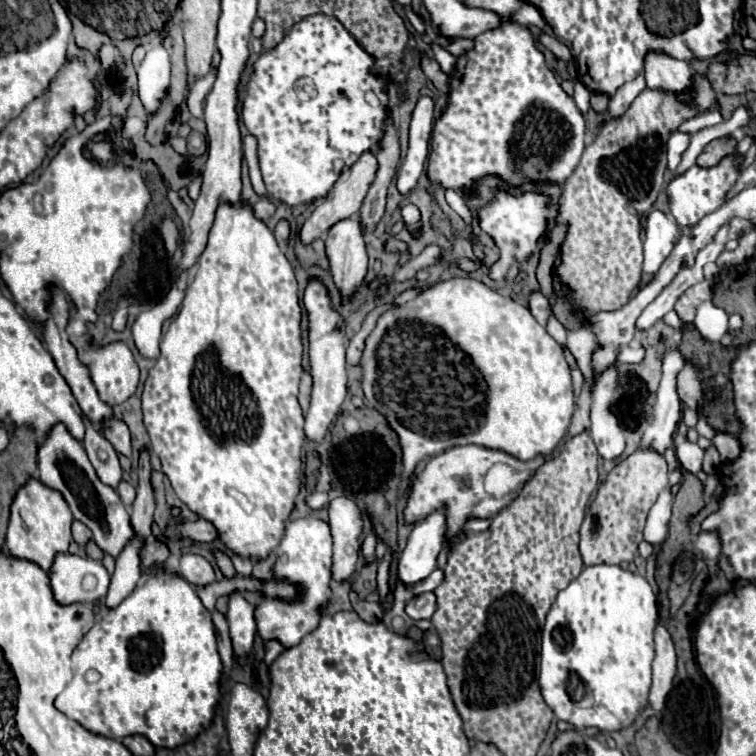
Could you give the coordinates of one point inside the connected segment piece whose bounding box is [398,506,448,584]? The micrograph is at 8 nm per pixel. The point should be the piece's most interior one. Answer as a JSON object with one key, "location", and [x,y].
{"location":[424,544]}

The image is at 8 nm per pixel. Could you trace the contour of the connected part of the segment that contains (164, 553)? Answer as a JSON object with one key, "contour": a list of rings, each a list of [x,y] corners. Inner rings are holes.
{"contour":[[[162,542],[146,544],[146,546],[142,548],[142,566],[144,566],[144,568],[148,568],[148,566],[152,566],[152,564],[156,564],[156,562],[164,562],[166,558],[168,558],[168,548],[166,548],[166,544],[162,544]]]}

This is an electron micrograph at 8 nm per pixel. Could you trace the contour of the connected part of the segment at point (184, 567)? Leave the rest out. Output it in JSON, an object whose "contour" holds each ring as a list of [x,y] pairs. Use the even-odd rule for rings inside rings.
{"contour":[[[184,554],[180,558],[180,574],[192,586],[206,586],[216,580],[212,564],[204,556],[194,556],[194,554]]]}

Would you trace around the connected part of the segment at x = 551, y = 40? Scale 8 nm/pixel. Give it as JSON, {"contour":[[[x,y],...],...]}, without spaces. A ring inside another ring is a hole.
{"contour":[[[542,36],[542,44],[544,44],[554,56],[558,56],[560,60],[564,60],[564,62],[570,62],[570,60],[572,60],[572,52],[570,52],[568,46],[562,44],[558,38],[554,38],[554,36]]]}

